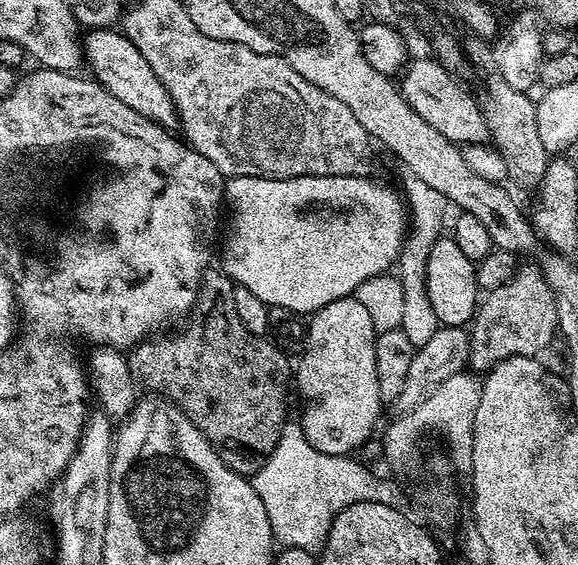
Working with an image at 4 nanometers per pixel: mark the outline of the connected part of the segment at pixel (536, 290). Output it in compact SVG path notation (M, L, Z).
M537 266L522 267L500 289L485 292L468 327L470 333L469 370L485 373L500 361L512 357L538 357L558 335L558 318L552 289Z

